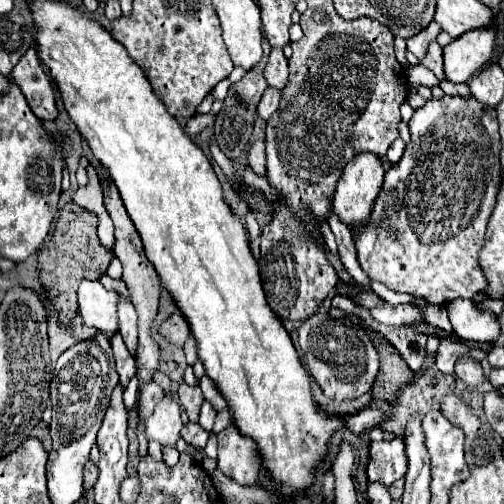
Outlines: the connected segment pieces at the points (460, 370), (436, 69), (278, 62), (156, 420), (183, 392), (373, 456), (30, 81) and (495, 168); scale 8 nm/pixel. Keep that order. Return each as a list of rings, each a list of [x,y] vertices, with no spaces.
[[[468,356],[458,360],[456,376],[462,382],[466,382],[468,386],[472,386],[472,388],[478,388],[478,386],[482,386],[486,382],[486,374],[484,374],[482,364],[478,360],[474,360],[474,358],[468,358]]]
[[[432,42],[432,44],[430,44],[428,54],[426,54],[426,58],[422,60],[422,64],[424,64],[426,68],[430,68],[440,80],[446,80],[446,78],[444,78],[444,70],[442,70],[442,48],[438,46],[438,42]]]
[[[272,48],[270,56],[268,56],[268,64],[264,70],[264,78],[268,82],[268,86],[282,90],[288,82],[288,58],[284,56],[284,52],[280,48]]]
[[[164,396],[164,400],[158,402],[154,414],[146,418],[142,424],[146,428],[144,432],[148,440],[156,440],[162,446],[170,446],[170,448],[176,446],[180,438],[180,430],[184,426],[180,420],[180,406],[168,396]]]
[[[182,382],[178,386],[178,396],[180,396],[180,404],[188,412],[190,422],[198,422],[198,412],[200,412],[200,406],[204,402],[200,386],[188,386],[186,382]]]
[[[392,438],[384,442],[370,444],[370,462],[368,462],[368,480],[382,482],[390,486],[402,478],[408,470],[408,458],[402,438]]]
[[[30,48],[20,58],[16,68],[12,70],[12,82],[18,84],[24,98],[28,100],[28,106],[40,120],[54,120],[58,116],[56,96],[36,48]]]
[[[474,96],[432,98],[414,112],[408,128],[412,142],[406,146],[402,160],[386,172],[368,226],[354,230],[360,266],[372,280],[382,282],[390,290],[422,296],[432,304],[444,304],[456,298],[480,298],[486,294],[486,276],[480,268],[478,254],[502,180],[498,160],[502,144],[496,110],[478,102]]]

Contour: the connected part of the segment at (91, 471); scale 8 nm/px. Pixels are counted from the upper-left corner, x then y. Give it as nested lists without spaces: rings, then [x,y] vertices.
[[[90,460],[90,462],[86,464],[86,468],[84,468],[84,490],[86,490],[86,492],[92,490],[94,484],[96,484],[96,480],[98,480],[98,466]]]

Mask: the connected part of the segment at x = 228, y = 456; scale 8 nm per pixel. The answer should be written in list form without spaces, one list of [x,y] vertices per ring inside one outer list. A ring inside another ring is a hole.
[[[234,422],[218,434],[218,470],[242,486],[252,486],[258,480],[262,458],[250,436],[244,436]]]

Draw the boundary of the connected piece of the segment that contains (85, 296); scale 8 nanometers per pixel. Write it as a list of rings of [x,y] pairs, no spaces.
[[[82,280],[78,288],[78,304],[80,316],[86,326],[114,336],[114,332],[118,330],[116,302],[118,294],[104,290],[104,286],[98,280]]]

